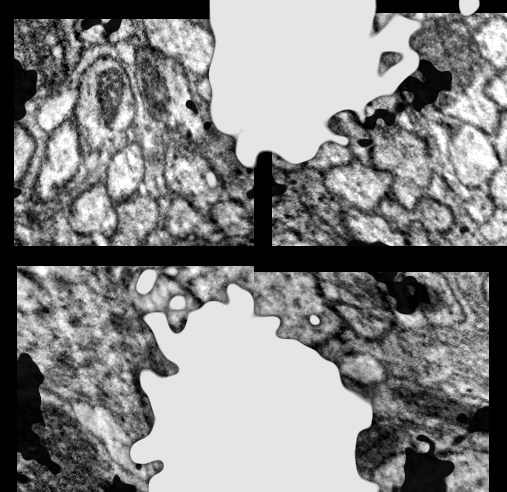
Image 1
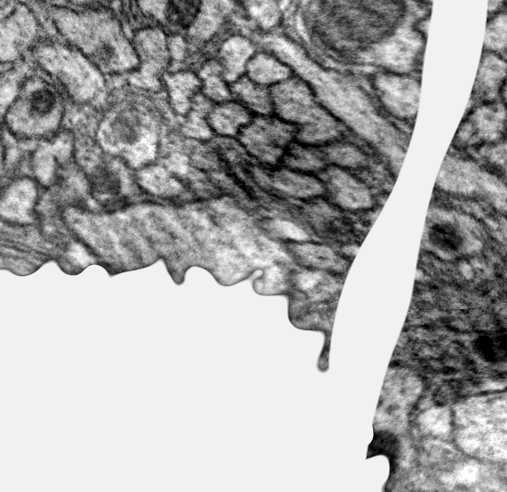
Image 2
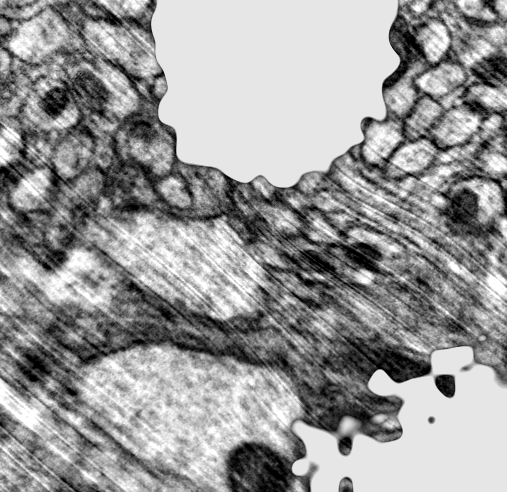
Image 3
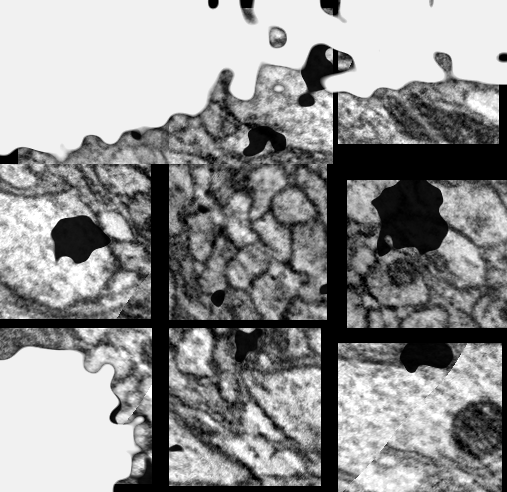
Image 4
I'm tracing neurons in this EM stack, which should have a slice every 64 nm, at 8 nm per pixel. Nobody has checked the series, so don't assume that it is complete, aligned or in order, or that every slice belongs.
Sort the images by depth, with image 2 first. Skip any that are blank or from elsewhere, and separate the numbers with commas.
2, 4, 3, 1

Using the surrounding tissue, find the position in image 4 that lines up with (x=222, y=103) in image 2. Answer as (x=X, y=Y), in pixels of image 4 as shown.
(x=241, y=246)

